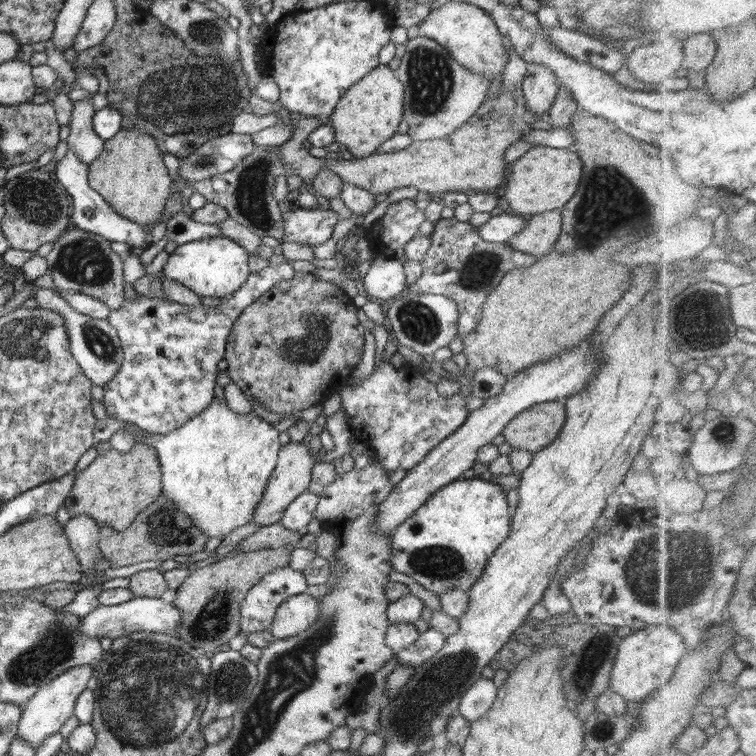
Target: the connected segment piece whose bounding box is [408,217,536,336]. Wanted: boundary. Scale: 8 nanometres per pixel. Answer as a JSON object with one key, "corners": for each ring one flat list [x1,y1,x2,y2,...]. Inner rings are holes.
{"corners":[[455,217,442,218,434,223,434,231,430,234,432,244,422,259,422,275,408,285,411,293,434,294,450,298,456,306,460,319,458,330,460,336,470,334,482,317,482,307,486,298,500,283,500,279,512,269,527,267,535,256,515,251,503,251,503,244,486,242,480,238,478,230,468,221,458,221],[438,262,443,262,445,270,436,273]]}

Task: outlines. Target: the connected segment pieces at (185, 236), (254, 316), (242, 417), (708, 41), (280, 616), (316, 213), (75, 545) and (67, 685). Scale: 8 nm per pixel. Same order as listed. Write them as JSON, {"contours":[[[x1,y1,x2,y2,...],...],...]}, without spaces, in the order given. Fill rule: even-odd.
{"contours":[[[182,210,166,222,165,233,170,242,180,246,203,238,222,236,217,225,196,222]],[[296,271,294,277,277,282,273,288,270,288,265,294,262,294,254,303,244,308,240,316,238,316,238,319,234,321,234,325,232,325,232,329,230,329,230,334,228,335,228,341,226,341,226,353,224,353,223,359,228,362,228,368,225,372,227,372,230,380,232,380,234,384,240,386,242,392,250,400,257,398,259,403,272,412,279,413,282,418,290,414,294,415,308,407,321,404,330,396,342,390,342,387,347,386,347,381,351,378,352,372,360,362,364,351,364,329,358,321,358,307,341,288,338,288,330,280,323,281,320,277,316,277,316,275,312,274,312,272]],[[214,397,212,403,196,417,180,425,175,431,168,434,152,434,135,432,128,428,126,423,113,416,97,419,94,423,94,438,96,441,109,441,110,437,120,429,134,433,136,442,152,445,160,459,162,469,162,493,170,498,178,509,192,518,194,525,209,538,222,537,232,533,232,530,250,523,252,514,259,506,262,494,270,475,277,464,278,452,281,448,278,441,280,432,272,423,264,421,255,413,237,414,227,405,225,399]],[[703,33,685,38,685,73,691,70,707,70,718,56,718,40,714,33]],[[307,593,290,596,276,609,270,632,277,639,291,638,316,623,320,613,318,600]],[[303,207,283,209,284,235,282,242,296,242,318,246,332,238,334,226,340,216,333,209,321,210]],[[74,516,63,526,71,550,83,566,85,581,96,575,93,570,97,556,100,556,98,540,100,527,88,516]],[[82,664,74,666,60,676,51,680,48,684,42,685,22,711,18,721,17,736,20,736,24,742,28,742,32,748,37,749,42,746,42,742,50,736,54,736,70,716,74,714,76,699,80,693,86,690,86,684,94,676,94,666,92,664]]]}

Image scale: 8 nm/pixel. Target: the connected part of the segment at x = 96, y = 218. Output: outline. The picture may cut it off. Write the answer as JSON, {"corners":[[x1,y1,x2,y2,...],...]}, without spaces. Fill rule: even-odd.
{"corners":[[68,150,66,156,55,166,51,167,51,170,56,180,67,190,71,198,72,226,99,234,107,241,125,242,130,245,131,250,136,254,140,254,141,251,150,245,150,234,145,232,143,226,120,216,120,213,116,213,100,193,90,187,87,177,89,166,83,164,75,153]]}

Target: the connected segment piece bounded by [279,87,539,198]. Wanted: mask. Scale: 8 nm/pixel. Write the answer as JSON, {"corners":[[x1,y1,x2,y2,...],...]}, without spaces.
{"corners":[[521,88,506,90,484,101,478,110,458,130,444,139,414,141,405,150,394,153,375,153,371,156,356,157,353,160,324,160,314,158,303,146,307,135,322,124,322,120,308,116,294,121,292,137,281,145,279,154,286,168,286,175,297,174,305,178,314,178,322,168,332,169,343,182,363,188,373,195,389,193,395,188,416,187,434,198,440,198,447,192,500,192,508,175,509,165,505,162,505,153,512,144,519,142,522,136,532,132,532,124,539,120,538,115,526,105]]}

